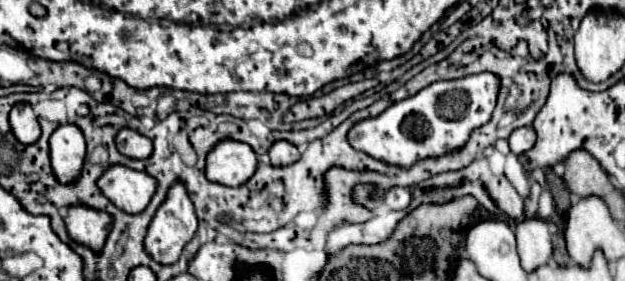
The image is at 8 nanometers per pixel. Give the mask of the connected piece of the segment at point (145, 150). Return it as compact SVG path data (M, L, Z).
M122 128L116 136L118 150L128 158L148 158L152 154L152 142L132 128Z

